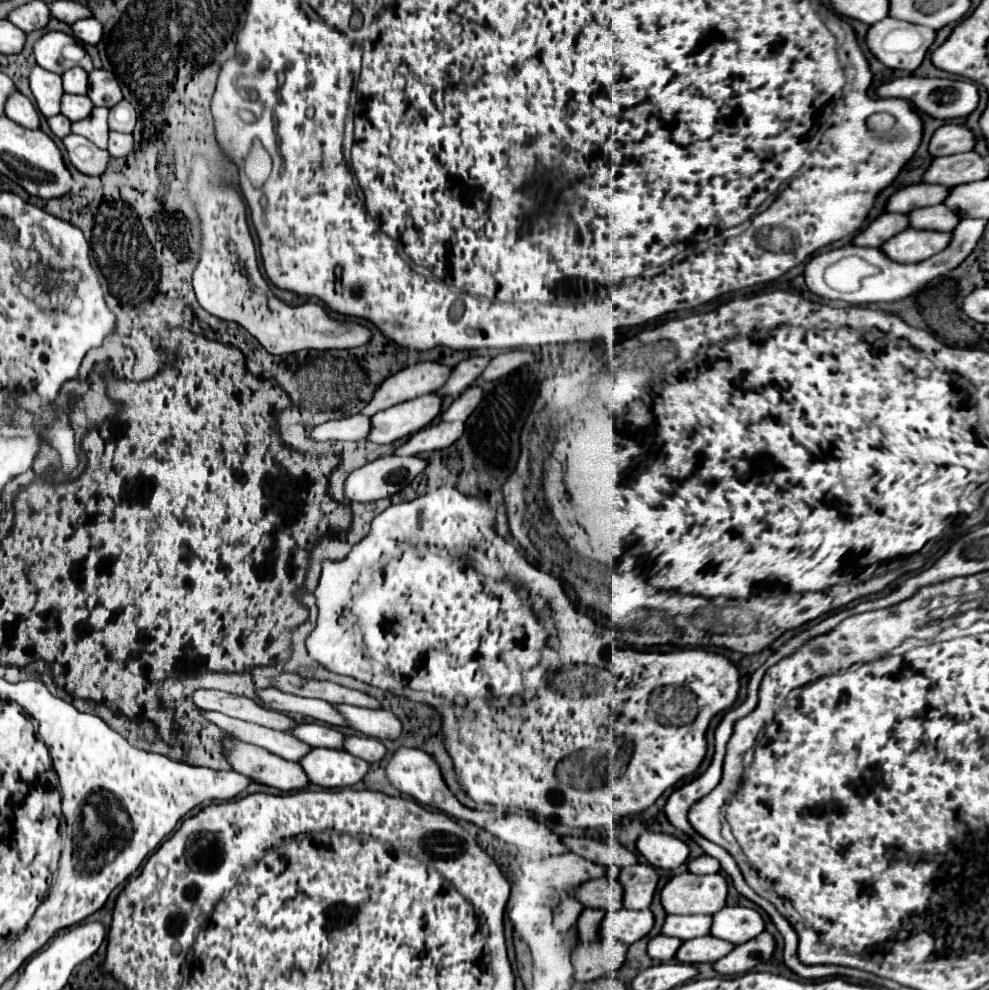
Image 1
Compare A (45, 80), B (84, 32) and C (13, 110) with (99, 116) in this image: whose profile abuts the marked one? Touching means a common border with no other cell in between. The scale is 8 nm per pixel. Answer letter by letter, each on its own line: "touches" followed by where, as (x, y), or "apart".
A: apart
B: apart
C: apart

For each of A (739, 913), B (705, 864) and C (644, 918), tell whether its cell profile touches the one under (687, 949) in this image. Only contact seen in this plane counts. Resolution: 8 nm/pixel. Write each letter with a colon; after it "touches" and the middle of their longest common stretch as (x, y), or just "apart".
A: touches (723, 938)
B: apart
C: apart

